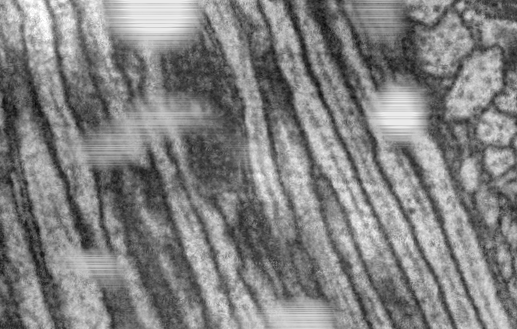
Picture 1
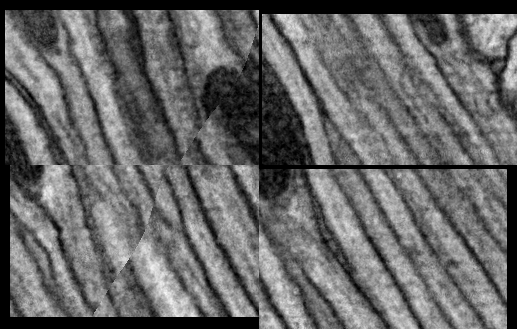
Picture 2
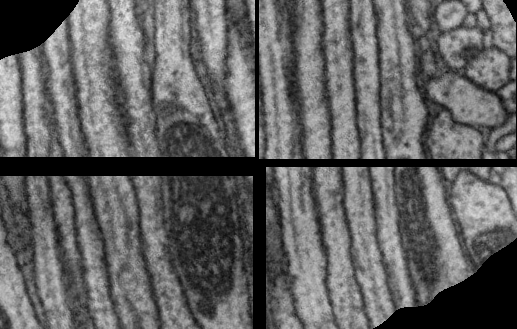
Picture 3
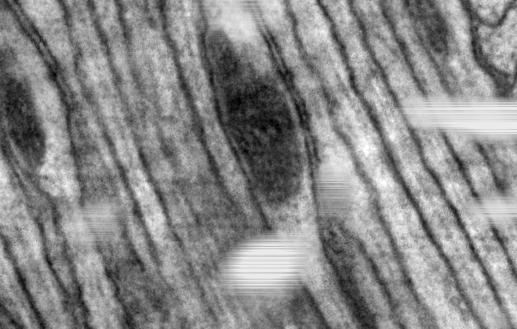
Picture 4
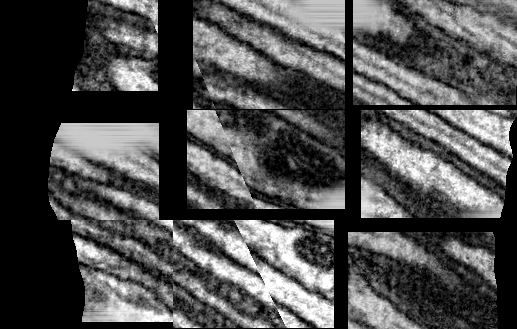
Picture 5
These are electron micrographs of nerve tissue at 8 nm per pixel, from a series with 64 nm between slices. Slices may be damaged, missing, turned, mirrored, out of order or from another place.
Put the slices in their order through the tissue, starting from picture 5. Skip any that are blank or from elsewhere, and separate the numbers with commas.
5, 4, 3, 2, 1

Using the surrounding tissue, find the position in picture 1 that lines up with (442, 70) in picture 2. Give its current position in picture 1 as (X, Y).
(391, 78)

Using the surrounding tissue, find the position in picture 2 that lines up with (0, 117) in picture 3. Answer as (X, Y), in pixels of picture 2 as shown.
(156, 290)

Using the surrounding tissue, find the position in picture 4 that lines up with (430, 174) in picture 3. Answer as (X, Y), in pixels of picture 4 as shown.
(464, 40)

